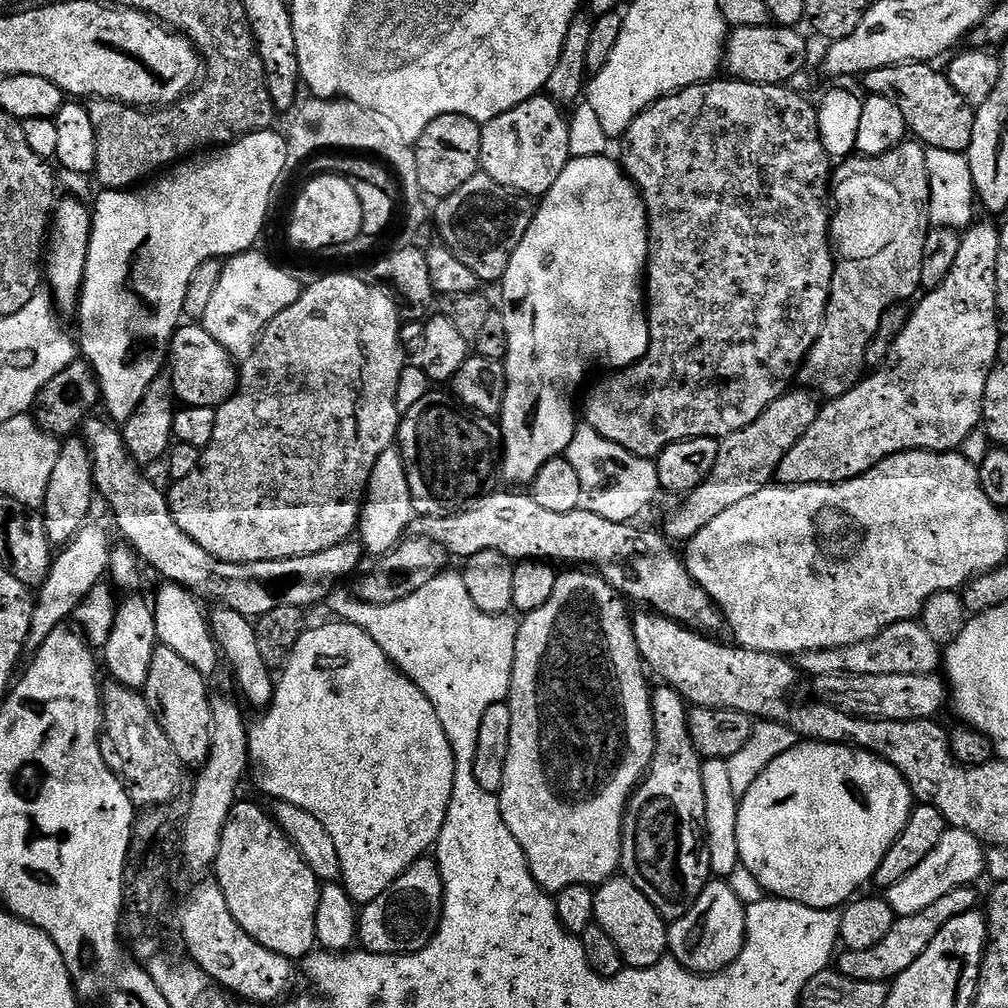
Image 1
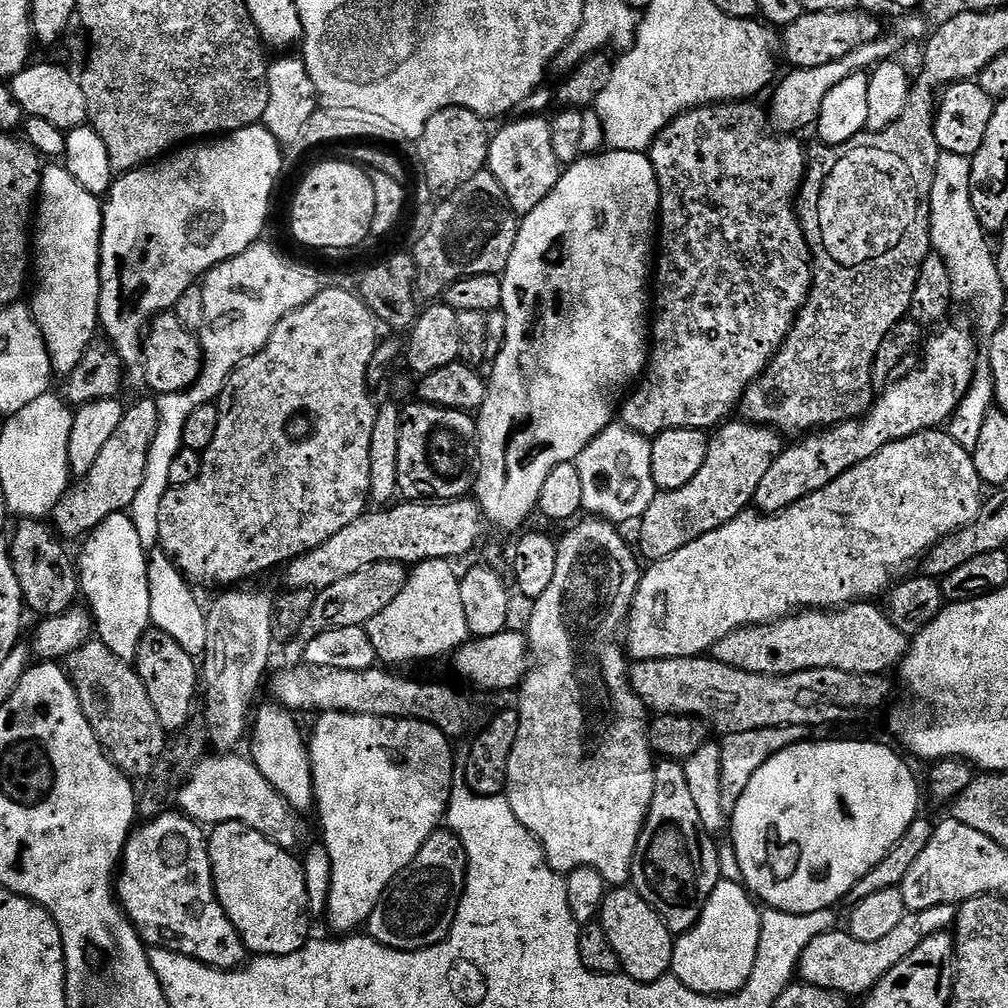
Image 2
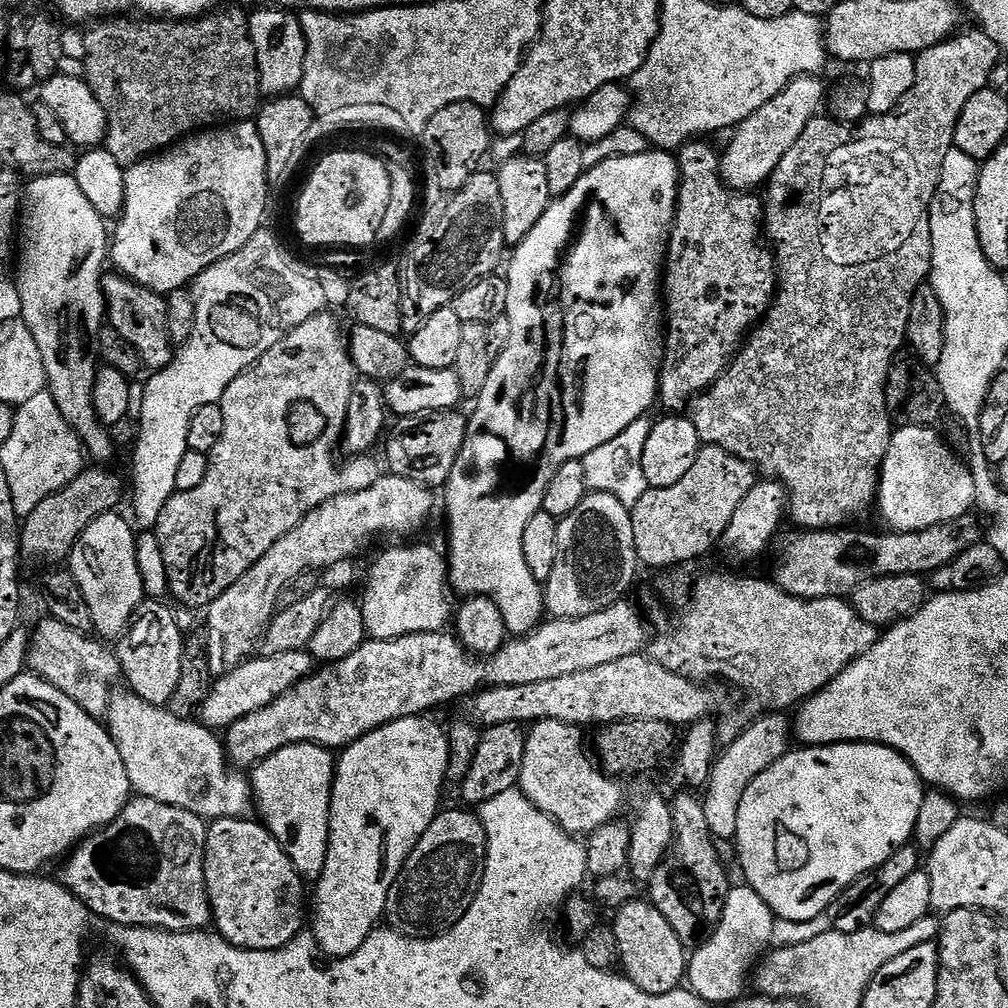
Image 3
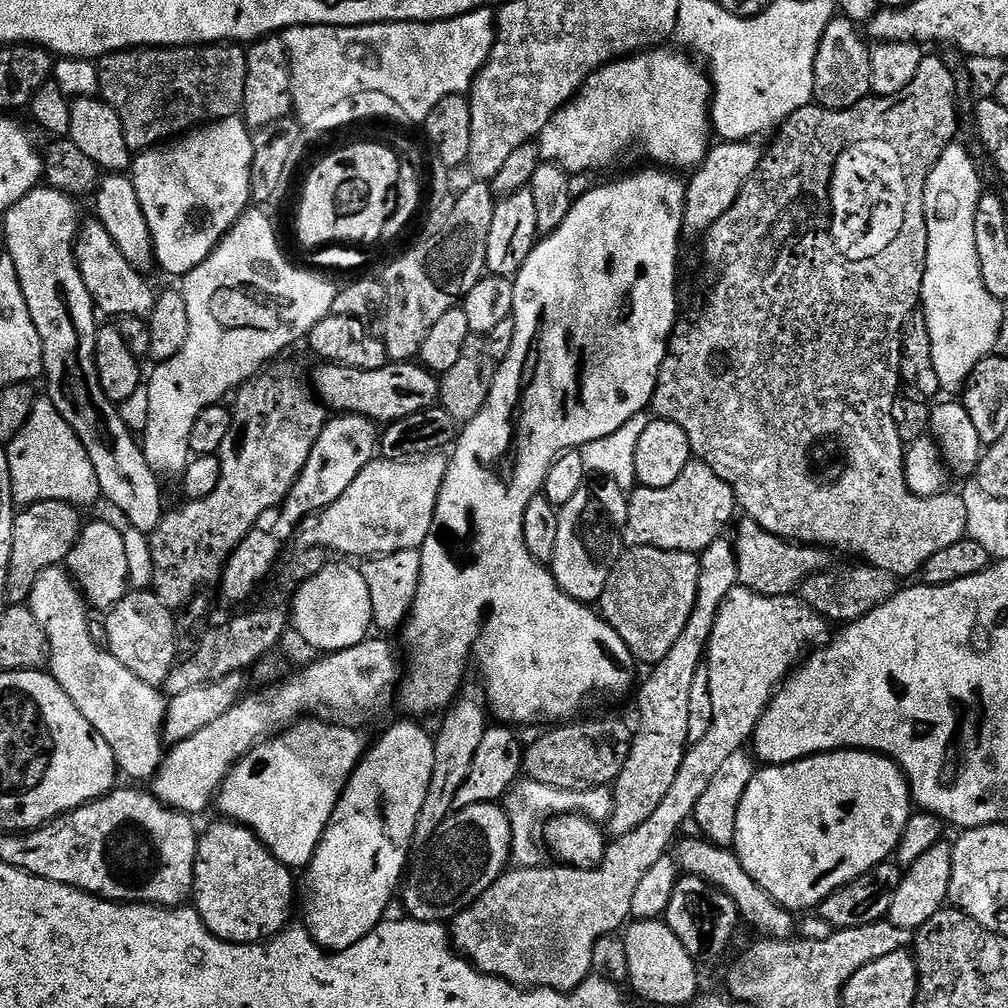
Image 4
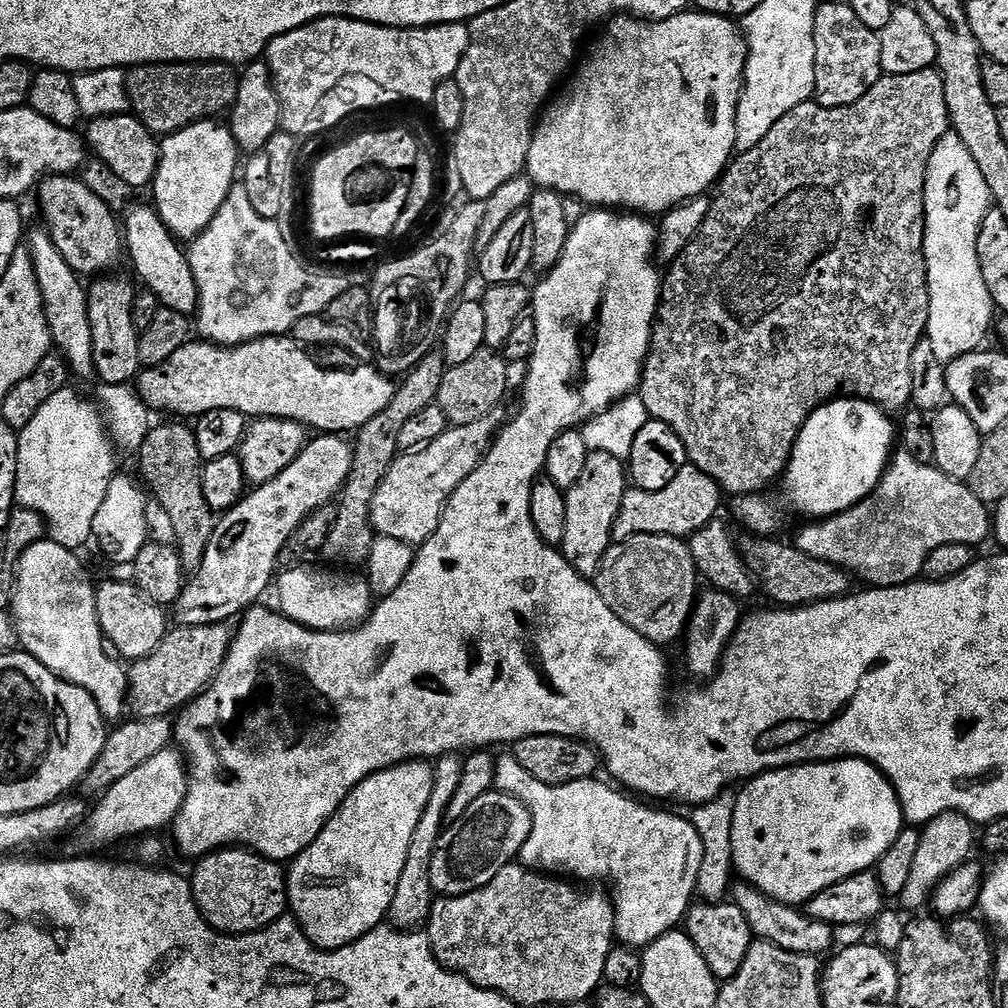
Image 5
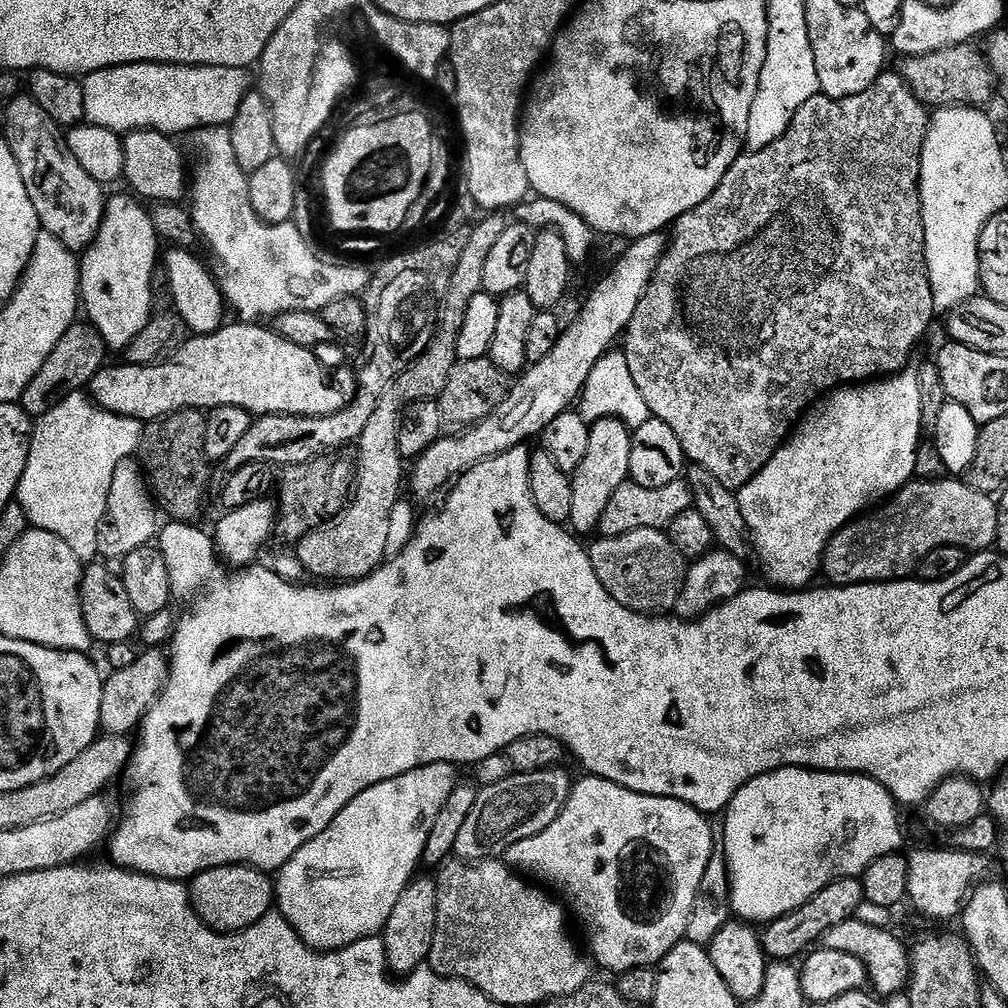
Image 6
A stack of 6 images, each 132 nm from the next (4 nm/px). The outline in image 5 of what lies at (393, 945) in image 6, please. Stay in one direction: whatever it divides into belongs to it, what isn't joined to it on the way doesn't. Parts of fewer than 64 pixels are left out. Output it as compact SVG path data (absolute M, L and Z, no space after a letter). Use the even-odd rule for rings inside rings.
M459 755L442 756L435 761L432 773L434 786L430 790L430 802L426 802L426 810L422 810L422 819L414 829L414 838L410 838L410 851L406 854L406 866L402 866L402 874L398 878L398 886L394 889L394 899L390 901L387 923L402 932L415 932L423 929L432 912L434 893L430 882L430 862L434 858L434 850L438 838L446 827L446 806L450 806L455 791L462 779L463 759Z

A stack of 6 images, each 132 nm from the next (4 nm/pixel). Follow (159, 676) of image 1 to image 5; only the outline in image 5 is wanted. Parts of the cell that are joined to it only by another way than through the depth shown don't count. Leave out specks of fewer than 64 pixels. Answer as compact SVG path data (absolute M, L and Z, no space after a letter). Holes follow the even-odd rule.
M111 578L105 580L105 584L96 584L96 609L104 638L113 641L128 662L154 654L164 635L170 631L169 617L164 617L165 609L153 602L135 582L127 584Z

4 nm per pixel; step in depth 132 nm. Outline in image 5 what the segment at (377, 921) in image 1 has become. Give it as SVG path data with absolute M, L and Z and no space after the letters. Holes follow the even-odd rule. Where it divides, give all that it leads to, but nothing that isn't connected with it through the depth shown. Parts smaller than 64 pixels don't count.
M495 790L482 794L482 798L478 798L478 802L472 803L470 810L466 810L466 814L462 814L462 818L458 818L458 822L448 824L438 838L434 858L430 862L430 882L433 893L440 898L461 896L494 882L497 874L519 857L520 851L527 845L531 829L530 810L518 798Z

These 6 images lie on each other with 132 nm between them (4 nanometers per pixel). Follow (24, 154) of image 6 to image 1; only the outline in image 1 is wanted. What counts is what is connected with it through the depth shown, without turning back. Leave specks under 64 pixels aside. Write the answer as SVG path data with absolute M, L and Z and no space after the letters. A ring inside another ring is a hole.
M184 322L176 329L168 349L167 367L172 377L175 399L184 406L219 408L236 391L238 364L231 354L196 322Z

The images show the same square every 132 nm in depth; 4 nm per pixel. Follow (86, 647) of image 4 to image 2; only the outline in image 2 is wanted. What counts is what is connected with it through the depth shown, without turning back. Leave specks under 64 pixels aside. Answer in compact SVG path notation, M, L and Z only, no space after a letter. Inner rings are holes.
M205 755L192 775L180 785L179 811L201 826L215 826L226 822L245 824L258 830L258 834L270 838L270 842L280 848L295 853L300 844L301 817L298 813L288 807L288 803L280 797L278 790L274 790L274 786L270 786L270 782L266 782L258 766L247 755L216 755L220 756Z

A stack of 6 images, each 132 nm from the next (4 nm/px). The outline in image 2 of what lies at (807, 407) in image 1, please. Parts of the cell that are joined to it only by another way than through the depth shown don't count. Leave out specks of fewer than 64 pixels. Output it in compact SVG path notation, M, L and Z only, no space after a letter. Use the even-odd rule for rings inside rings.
M747 422L732 423L715 429L716 437L713 435L709 439L702 470L698 470L698 474L694 474L694 478L690 478L690 482L678 490L657 491L654 502L650 502L640 517L638 552L645 561L655 562L666 558L682 550L682 546L702 538L702 534L710 534L710 530L718 530L749 511L762 477L770 466L774 466L786 444L781 433L773 429Z

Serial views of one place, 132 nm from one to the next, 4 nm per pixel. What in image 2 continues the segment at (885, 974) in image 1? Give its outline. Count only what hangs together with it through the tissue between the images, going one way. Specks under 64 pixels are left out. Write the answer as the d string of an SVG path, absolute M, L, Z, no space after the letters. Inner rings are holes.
M947 904L930 906L930 910L909 912L902 918L902 922L898 922L897 928L891 934L885 934L879 942L858 942L858 938L854 938L847 930L823 932L814 938L814 942L810 942L810 946L806 946L800 959L799 979L805 984L822 986L849 998L863 997L871 992L872 987L887 972L894 970L902 958L914 954L914 950L918 950L926 938L939 932L948 932L955 925L957 911L957 905Z

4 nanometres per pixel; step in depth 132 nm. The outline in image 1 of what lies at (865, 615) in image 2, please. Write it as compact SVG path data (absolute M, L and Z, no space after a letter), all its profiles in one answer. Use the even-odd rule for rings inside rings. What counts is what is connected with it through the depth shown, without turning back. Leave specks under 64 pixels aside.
M899 620L894 626L882 630L874 638L854 642L841 648L827 648L813 652L801 652L798 656L798 668L801 673L809 672L809 677L849 676L850 674L930 674L939 673L942 668L942 648L930 638L923 624L916 620Z

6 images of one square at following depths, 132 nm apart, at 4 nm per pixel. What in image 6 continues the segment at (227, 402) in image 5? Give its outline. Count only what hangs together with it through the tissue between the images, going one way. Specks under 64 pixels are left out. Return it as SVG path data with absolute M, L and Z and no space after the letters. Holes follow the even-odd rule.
M260 322L225 323L208 336L193 335L184 341L175 356L163 364L130 364L121 362L117 368L105 366L92 379L90 395L99 408L105 408L131 420L155 422L164 416L187 408L211 410L222 406L238 406L257 416L329 416L342 410L356 397L356 374L351 367L340 368L331 376L320 365L311 348L303 348L287 341Z

